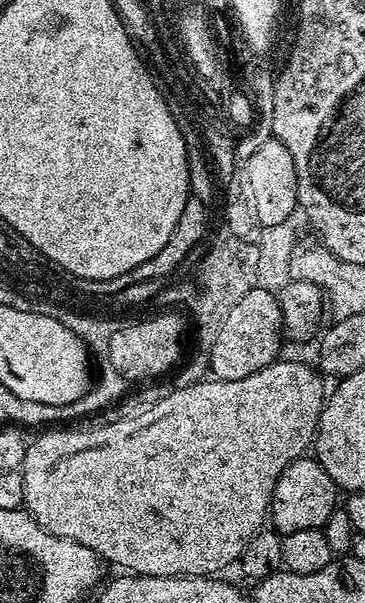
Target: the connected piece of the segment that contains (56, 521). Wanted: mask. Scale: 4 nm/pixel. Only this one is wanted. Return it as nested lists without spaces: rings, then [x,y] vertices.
[[[276,360],[270,366],[260,368],[260,372],[252,372],[252,376],[244,376],[244,380],[203,380],[192,384],[188,388],[180,388],[179,390],[172,390],[163,393],[163,398],[159,402],[154,402],[150,406],[150,411],[147,414],[142,414],[139,418],[122,418],[119,422],[106,422],[103,426],[94,426],[91,430],[64,430],[68,428],[50,428],[39,436],[35,442],[31,441],[26,447],[26,455],[20,467],[22,471],[22,479],[24,480],[24,506],[33,518],[44,527],[48,532],[52,532],[58,538],[67,538],[76,544],[82,544],[84,548],[90,548],[92,552],[96,552],[99,559],[103,563],[109,564],[111,562],[114,566],[123,566],[123,571],[129,572],[134,576],[141,576],[143,578],[205,578],[207,576],[217,575],[218,570],[222,570],[225,566],[230,566],[239,561],[244,552],[244,548],[248,544],[248,540],[252,540],[252,536],[257,534],[259,530],[263,529],[264,523],[268,518],[268,511],[270,508],[270,497],[276,488],[276,480],[284,472],[284,468],[288,468],[294,461],[303,457],[311,449],[314,436],[318,432],[318,417],[322,414],[322,404],[324,401],[324,390],[322,394],[322,382],[319,371],[313,365],[305,366],[302,362],[282,362],[283,360]]]

